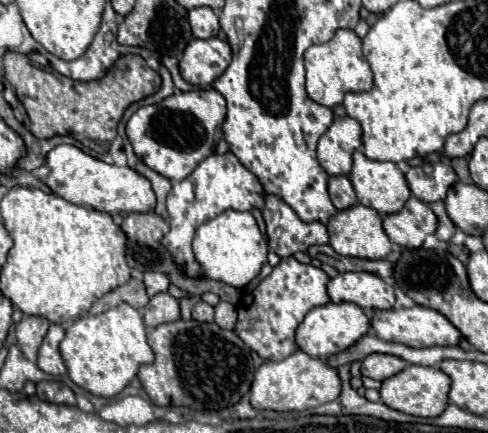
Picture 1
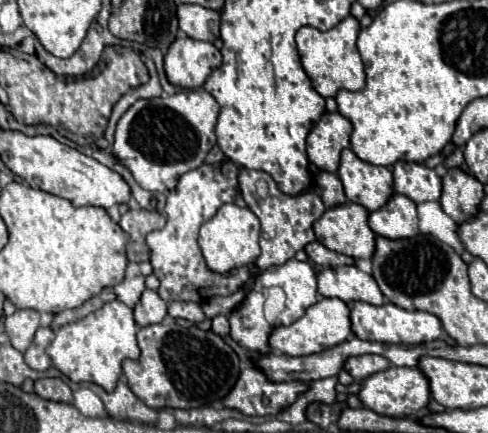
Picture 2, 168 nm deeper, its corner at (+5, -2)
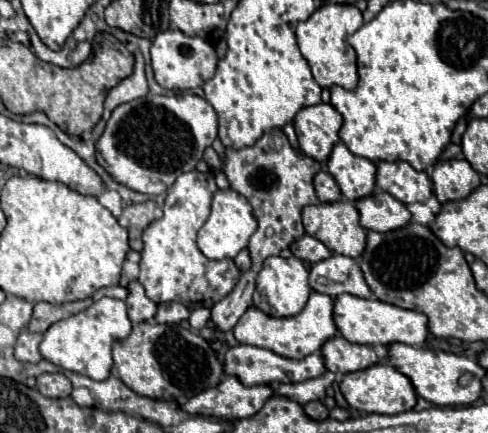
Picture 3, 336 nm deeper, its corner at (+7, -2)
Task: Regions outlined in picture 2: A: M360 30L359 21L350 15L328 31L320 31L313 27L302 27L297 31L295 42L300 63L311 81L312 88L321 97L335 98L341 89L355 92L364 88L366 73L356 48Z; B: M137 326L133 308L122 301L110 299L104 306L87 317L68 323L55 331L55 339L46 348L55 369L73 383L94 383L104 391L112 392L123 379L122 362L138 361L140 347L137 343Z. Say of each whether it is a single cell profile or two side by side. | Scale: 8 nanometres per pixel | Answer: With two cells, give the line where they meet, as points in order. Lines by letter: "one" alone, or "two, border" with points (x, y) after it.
A: one
B: one

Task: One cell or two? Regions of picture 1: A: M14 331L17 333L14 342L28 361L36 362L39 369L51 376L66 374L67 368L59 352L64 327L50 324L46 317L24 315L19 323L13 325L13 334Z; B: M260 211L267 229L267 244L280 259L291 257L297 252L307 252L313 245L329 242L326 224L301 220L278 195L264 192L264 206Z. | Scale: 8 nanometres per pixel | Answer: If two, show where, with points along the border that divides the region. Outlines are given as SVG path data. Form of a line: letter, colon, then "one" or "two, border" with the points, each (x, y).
A: two, border (50, 324), (38, 346), (36, 362)
B: one

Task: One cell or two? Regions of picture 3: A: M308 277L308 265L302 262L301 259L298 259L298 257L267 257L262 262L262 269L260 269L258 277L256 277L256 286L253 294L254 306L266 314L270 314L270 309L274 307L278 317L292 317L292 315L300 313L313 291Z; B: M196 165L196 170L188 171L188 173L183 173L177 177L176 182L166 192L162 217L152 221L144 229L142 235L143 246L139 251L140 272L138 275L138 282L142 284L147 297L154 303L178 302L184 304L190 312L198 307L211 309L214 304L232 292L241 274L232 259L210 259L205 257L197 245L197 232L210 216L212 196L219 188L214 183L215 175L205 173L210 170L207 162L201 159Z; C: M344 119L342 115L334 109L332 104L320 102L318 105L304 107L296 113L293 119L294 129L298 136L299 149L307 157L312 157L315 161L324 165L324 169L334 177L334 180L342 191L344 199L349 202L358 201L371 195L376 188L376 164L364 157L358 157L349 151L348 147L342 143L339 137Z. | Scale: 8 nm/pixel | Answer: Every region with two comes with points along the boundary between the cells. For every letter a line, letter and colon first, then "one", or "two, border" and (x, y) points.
A: one
B: one
C: two, border (339, 139), (331, 148), (324, 164)

